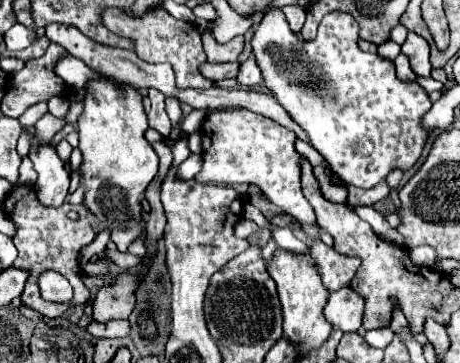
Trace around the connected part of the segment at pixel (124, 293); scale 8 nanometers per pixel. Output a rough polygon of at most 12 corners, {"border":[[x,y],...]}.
{"border":[[123,273],[93,299],[95,321],[127,319],[137,275]]}

